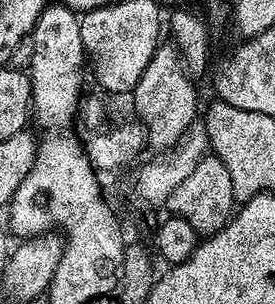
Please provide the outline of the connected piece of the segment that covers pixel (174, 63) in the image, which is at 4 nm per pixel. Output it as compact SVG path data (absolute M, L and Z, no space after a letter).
M172 44L158 45L131 93L133 110L138 114L134 115L145 127L145 137L148 145L154 146L154 151L172 150L188 134L189 127L198 121L197 90L193 86L196 86L194 79L189 77L177 47Z

